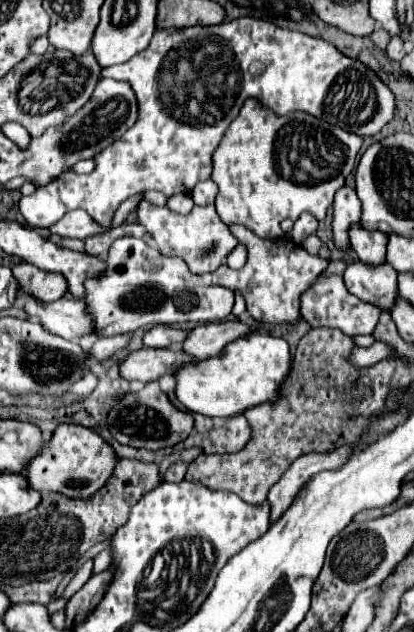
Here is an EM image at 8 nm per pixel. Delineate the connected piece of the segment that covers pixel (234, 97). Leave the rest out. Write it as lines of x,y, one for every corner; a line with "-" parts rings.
236,18
216,26
190,26
190,28
162,28
154,32
150,46
118,66
102,68
102,76
124,80
132,86
140,104
138,122
112,146
96,156
96,170
92,174
62,174
54,182
38,188
30,196
22,196
20,212
34,228
50,228
66,212
82,208
102,228
112,226
118,206
136,192
160,190
166,196
188,194
196,182
210,178
212,152
220,144
228,124
236,118
246,98
256,98
272,108
278,116
304,110
316,118
324,118
358,136
378,134
394,116
396,100
392,90
360,60
344,56
334,44
312,38
308,34
280,28
268,20

